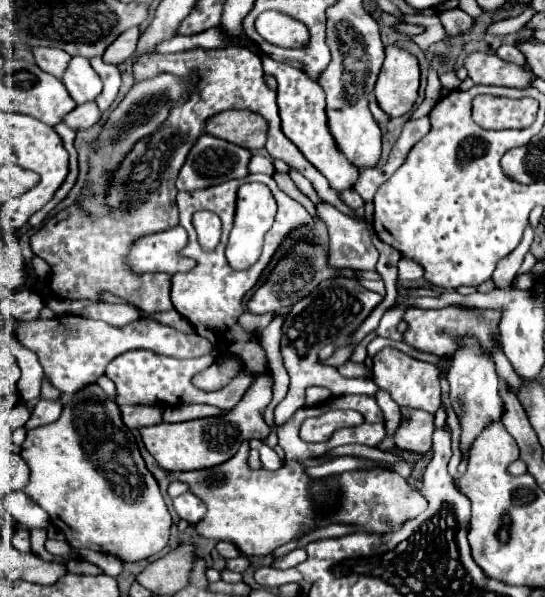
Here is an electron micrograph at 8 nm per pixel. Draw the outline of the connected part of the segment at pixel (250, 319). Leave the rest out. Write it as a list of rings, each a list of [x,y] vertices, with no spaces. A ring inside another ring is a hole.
[[[244,312],[238,322],[240,322],[240,326],[244,326],[248,332],[258,332],[258,330],[266,328],[266,326],[272,322],[272,318],[274,318],[274,314],[270,314],[270,312],[266,312],[266,314]]]

